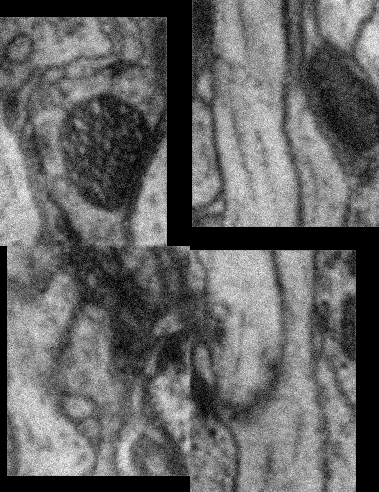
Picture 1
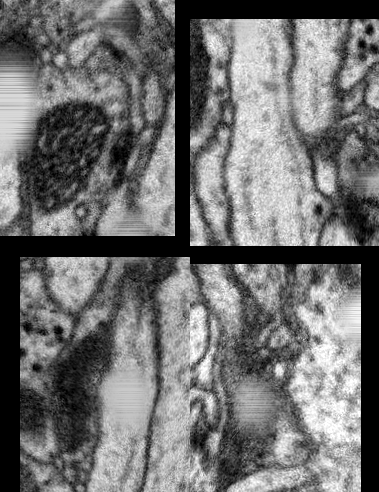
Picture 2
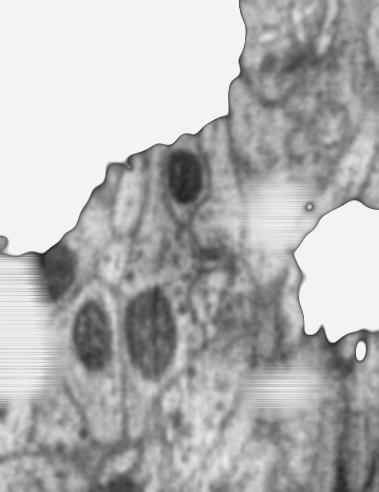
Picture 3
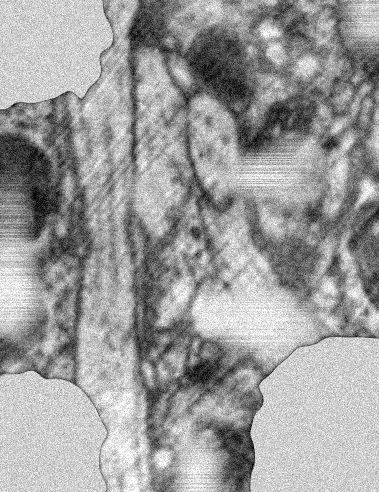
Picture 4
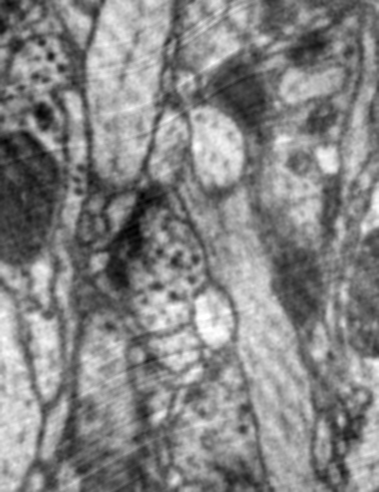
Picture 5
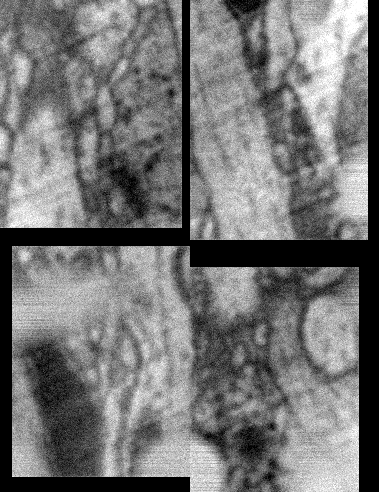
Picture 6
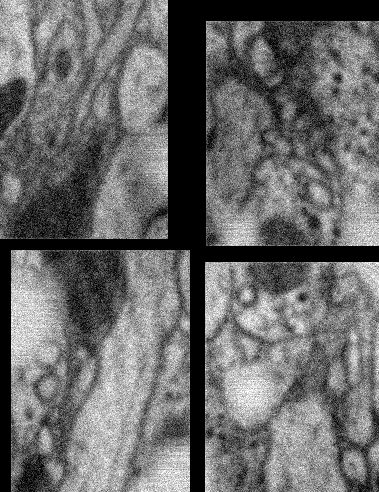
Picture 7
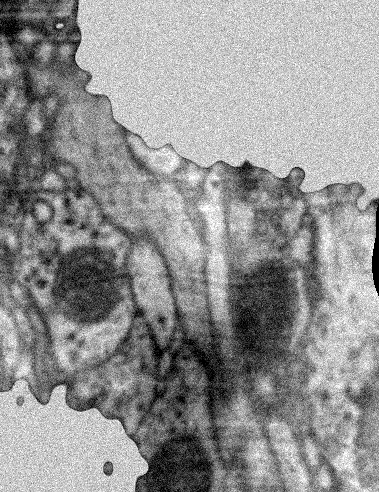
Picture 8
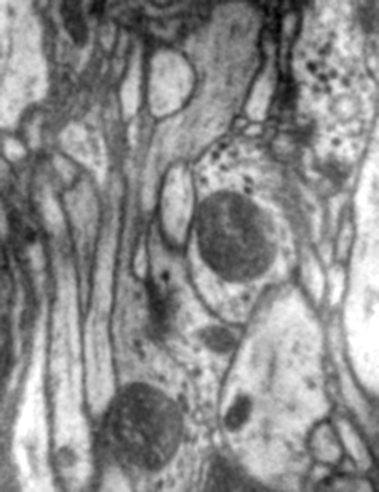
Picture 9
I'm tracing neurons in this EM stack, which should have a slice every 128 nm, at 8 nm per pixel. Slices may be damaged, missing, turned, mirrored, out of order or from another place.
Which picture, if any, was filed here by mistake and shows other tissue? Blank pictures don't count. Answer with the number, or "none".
3

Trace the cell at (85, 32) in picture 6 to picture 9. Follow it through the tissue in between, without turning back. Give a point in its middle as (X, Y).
(204, 346)

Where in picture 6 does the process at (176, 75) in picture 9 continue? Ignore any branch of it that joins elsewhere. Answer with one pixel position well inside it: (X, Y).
(330, 332)

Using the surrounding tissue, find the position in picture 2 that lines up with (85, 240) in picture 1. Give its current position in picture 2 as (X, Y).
(272, 283)

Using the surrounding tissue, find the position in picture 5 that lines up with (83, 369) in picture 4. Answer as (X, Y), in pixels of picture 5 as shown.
(75, 386)

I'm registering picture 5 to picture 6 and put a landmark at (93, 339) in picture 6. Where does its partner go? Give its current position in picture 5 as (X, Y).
(325, 176)

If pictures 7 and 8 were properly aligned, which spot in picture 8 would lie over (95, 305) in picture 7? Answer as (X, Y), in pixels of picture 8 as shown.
(251, 341)

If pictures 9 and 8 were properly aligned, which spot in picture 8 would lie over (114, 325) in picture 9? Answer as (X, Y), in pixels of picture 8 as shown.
(211, 370)

